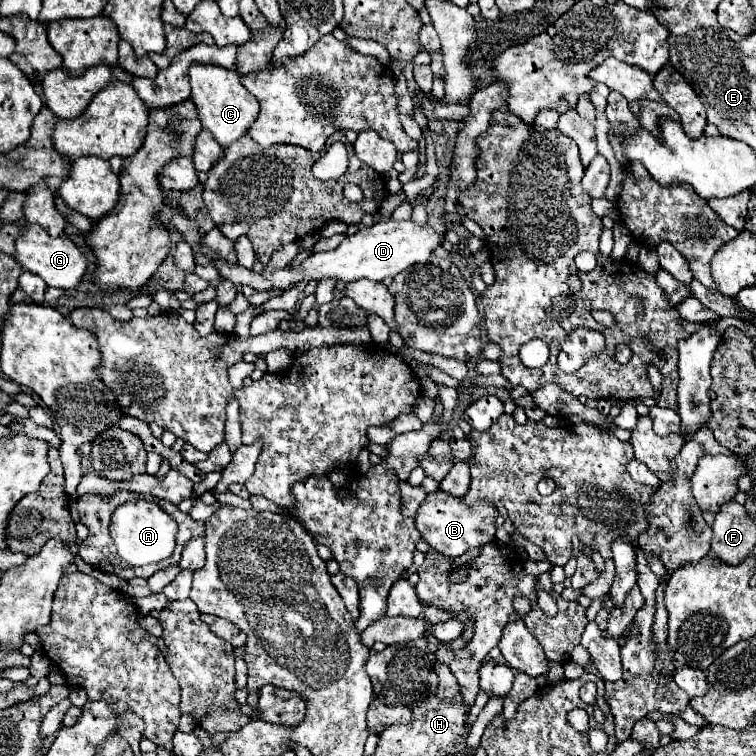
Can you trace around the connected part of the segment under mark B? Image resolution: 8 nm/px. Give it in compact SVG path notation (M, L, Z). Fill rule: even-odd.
M437 490L433 494L427 494L425 504L421 504L421 512L417 512L415 516L415 524L423 540L427 540L439 554L447 558L457 558L473 548L481 548L495 540L495 518L497 510L491 504L475 504L473 508L469 508L463 498Z

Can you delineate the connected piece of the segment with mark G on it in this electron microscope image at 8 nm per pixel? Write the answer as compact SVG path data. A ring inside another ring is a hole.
M25 224L23 232L15 238L15 260L21 264L23 270L41 276L47 282L47 286L55 288L79 286L87 270L87 258L65 234L61 234L59 238L51 238L39 224Z

